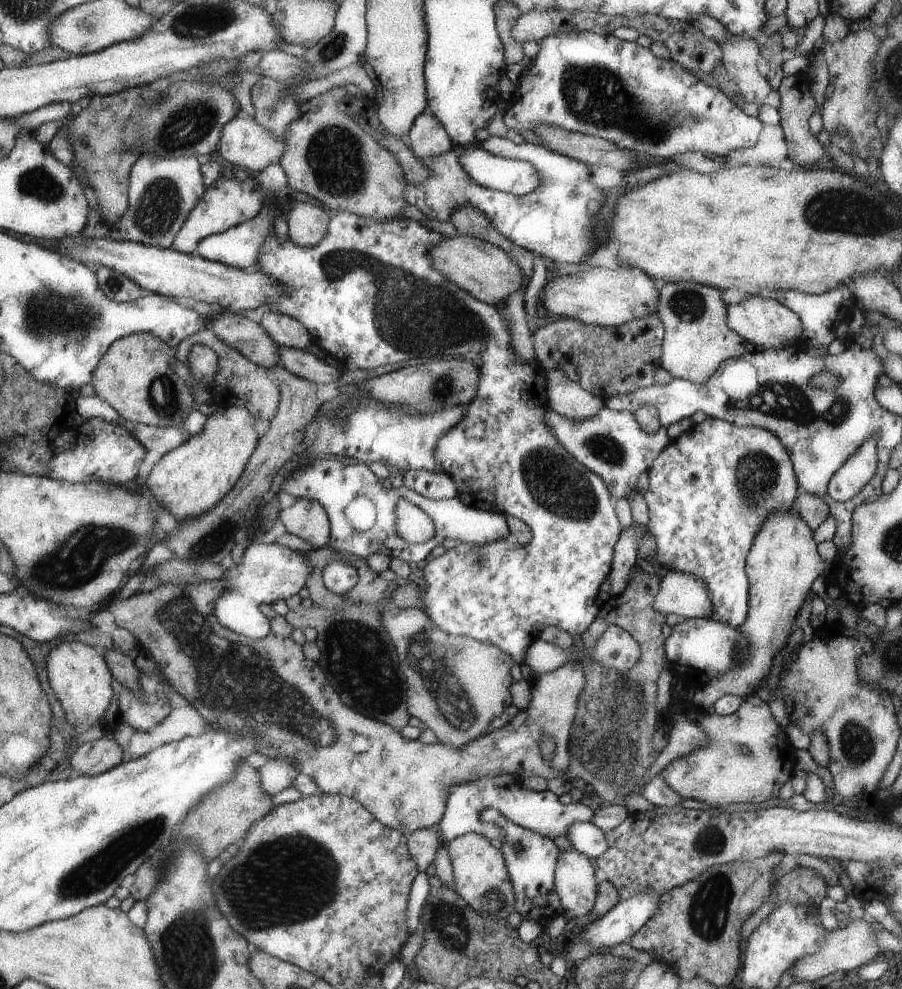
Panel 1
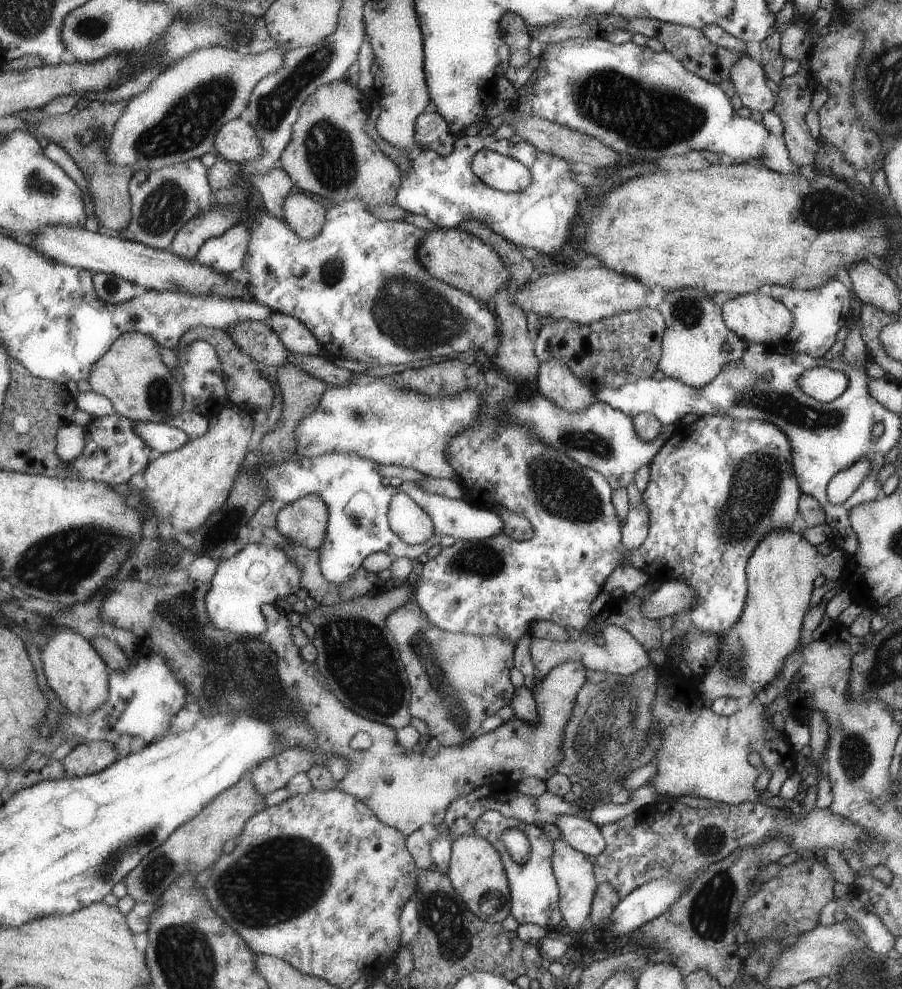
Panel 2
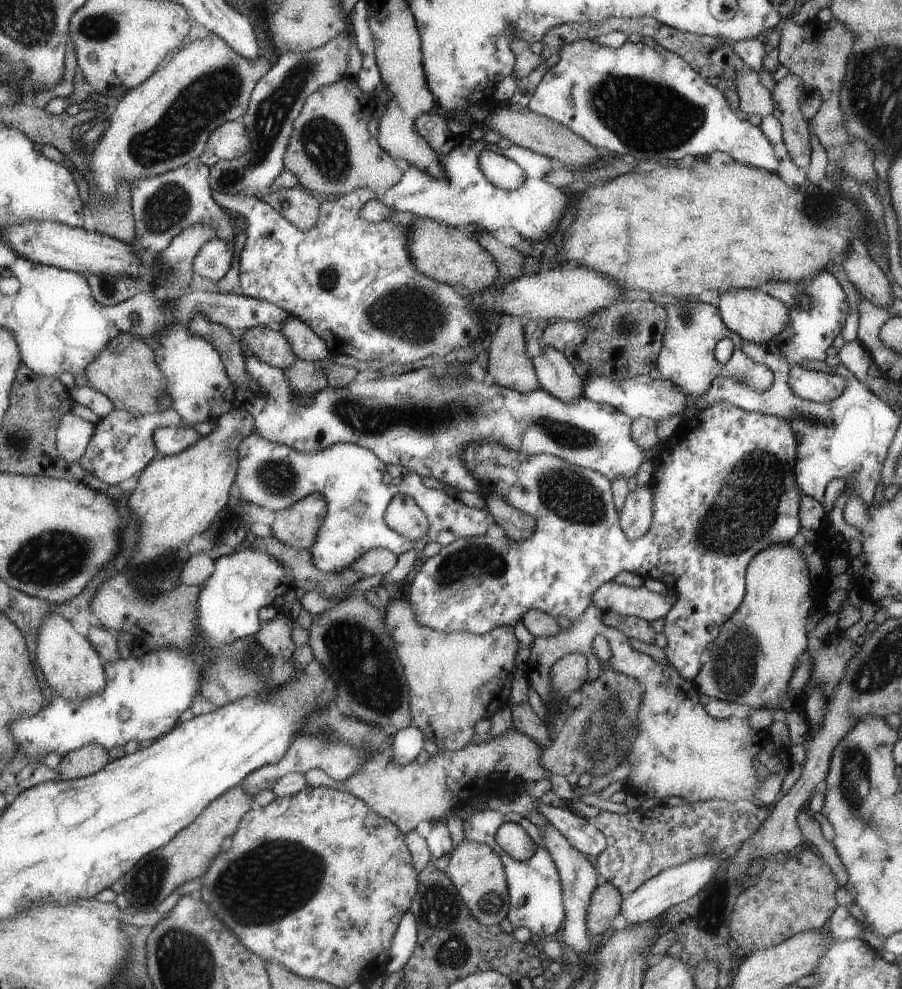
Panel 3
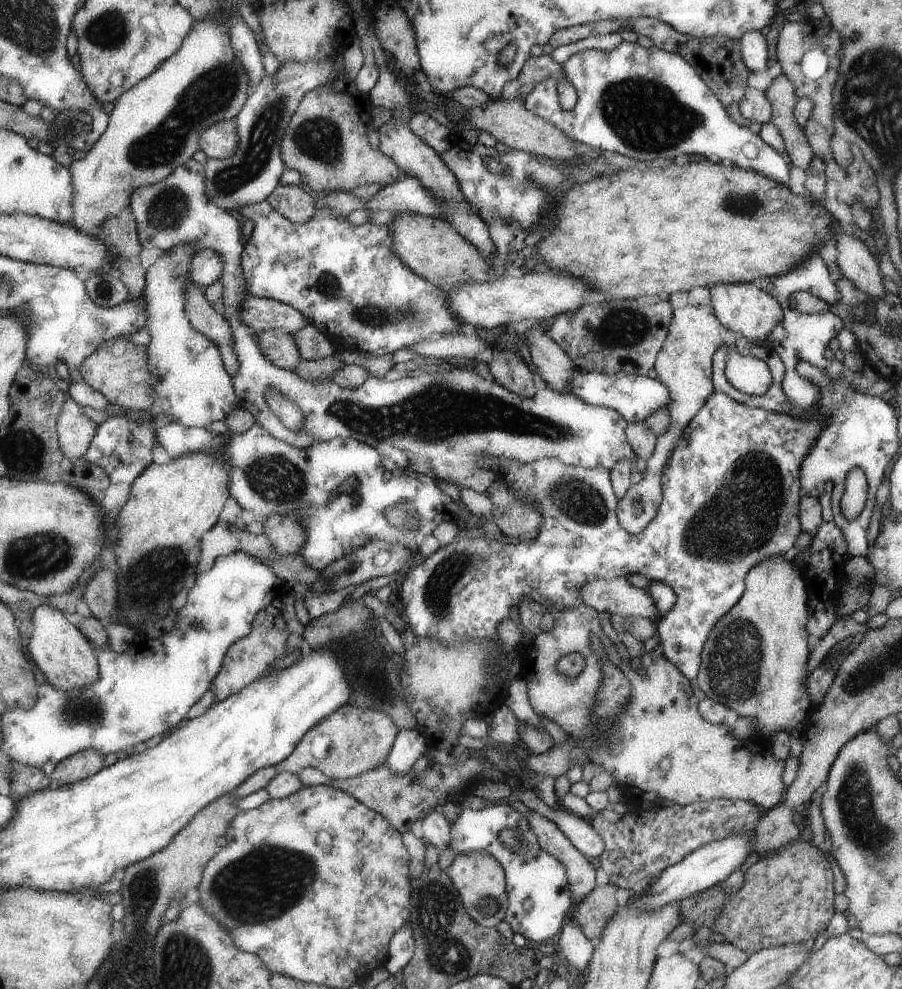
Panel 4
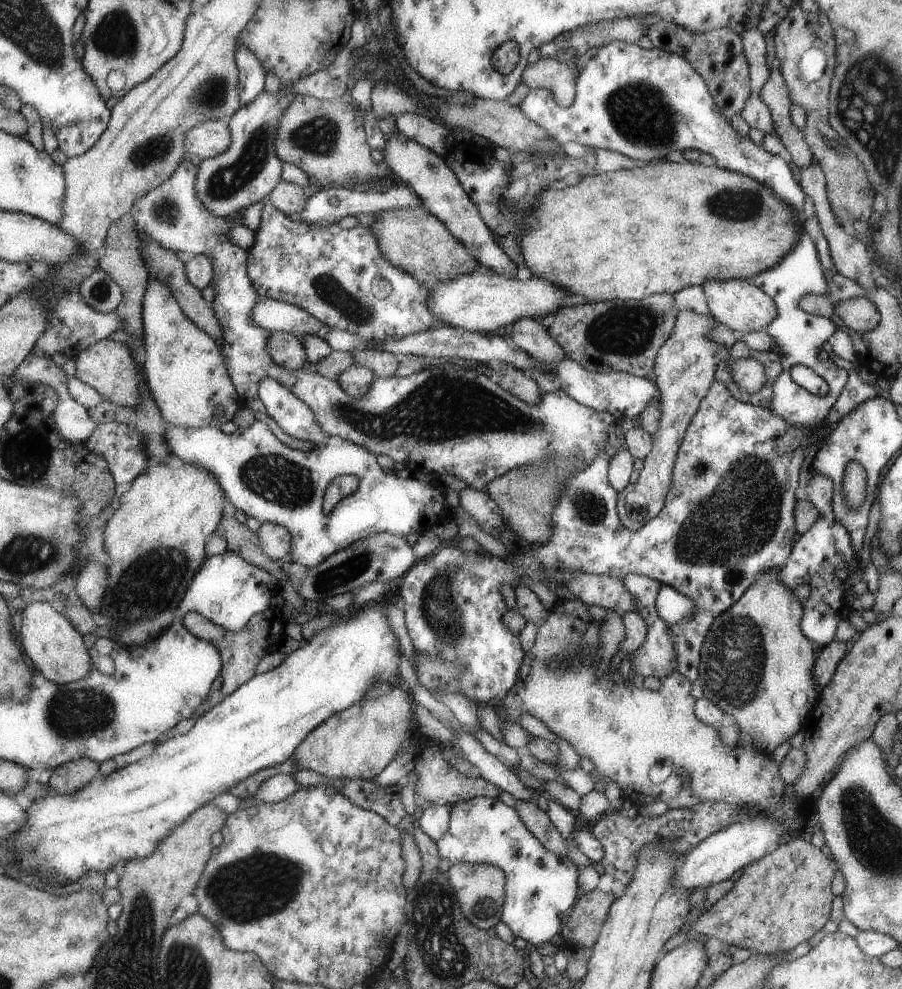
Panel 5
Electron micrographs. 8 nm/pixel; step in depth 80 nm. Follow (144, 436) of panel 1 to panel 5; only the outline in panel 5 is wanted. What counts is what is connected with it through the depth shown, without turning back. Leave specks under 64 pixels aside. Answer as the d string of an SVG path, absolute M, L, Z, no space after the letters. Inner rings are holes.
M257 419L250 427L239 427L234 433L226 433L215 424L207 427L169 426L167 442L176 461L195 464L209 469L219 479L228 500L247 516L261 523L276 522L286 526L293 535L293 548L290 554L294 567L299 571L309 568L313 563L343 550L360 538L370 534L386 532L398 537L419 534L426 524L450 521L454 516L444 501L443 485L438 475L418 466L406 466L403 470L383 472L375 461L375 455L362 446L346 441L341 437L325 436L325 442L314 444L309 450L300 451L287 446L271 430L271 427ZM339 475L355 475L358 487L344 496L328 512L323 510L323 491L329 482Z

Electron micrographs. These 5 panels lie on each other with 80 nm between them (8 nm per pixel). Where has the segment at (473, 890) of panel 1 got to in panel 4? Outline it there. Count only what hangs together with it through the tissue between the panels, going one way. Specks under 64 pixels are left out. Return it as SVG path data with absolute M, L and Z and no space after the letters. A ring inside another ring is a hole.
M469 851L457 855L447 867L447 874L456 889L460 891L467 914L482 927L495 927L501 922L507 910L505 888L503 888L503 869L493 855L485 851Z

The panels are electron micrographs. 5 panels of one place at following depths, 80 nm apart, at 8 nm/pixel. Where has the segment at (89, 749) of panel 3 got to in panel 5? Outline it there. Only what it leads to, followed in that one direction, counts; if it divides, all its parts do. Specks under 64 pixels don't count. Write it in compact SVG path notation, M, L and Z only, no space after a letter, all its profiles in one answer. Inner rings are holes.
M81 757L60 764L48 782L53 795L68 795L88 785L100 772L101 763L91 757Z

